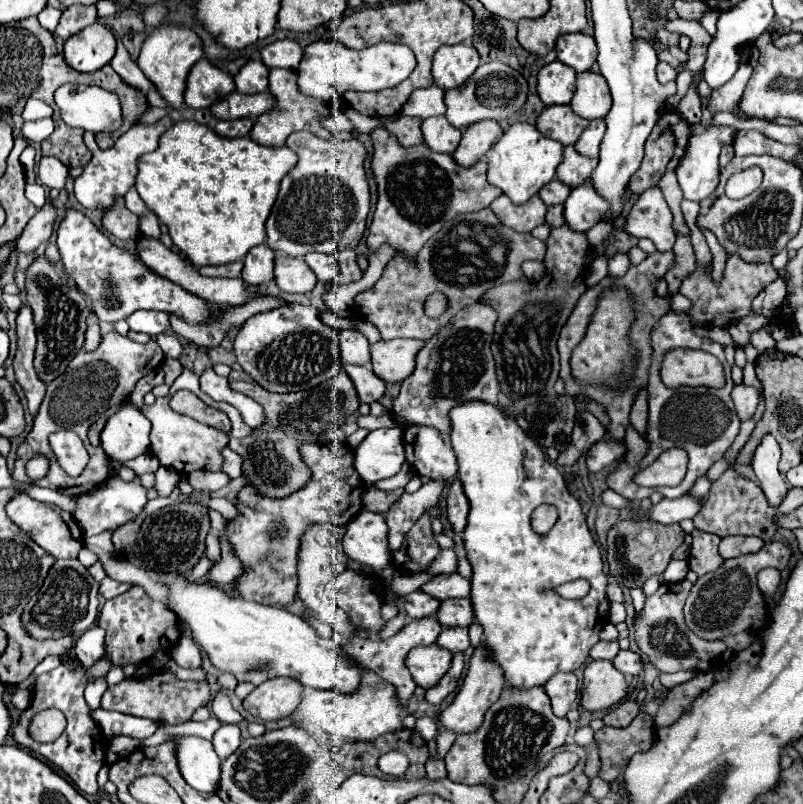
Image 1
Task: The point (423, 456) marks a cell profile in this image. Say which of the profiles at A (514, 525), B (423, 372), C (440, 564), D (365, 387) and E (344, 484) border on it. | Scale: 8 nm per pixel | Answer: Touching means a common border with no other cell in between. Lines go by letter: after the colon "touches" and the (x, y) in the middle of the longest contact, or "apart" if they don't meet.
A: touches (455, 456)
B: touches (429, 427)
C: apart
D: apart
E: apart

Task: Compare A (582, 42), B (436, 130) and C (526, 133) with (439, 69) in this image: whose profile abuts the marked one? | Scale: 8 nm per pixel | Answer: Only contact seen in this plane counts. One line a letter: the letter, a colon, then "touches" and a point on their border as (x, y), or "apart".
A: apart
B: apart
C: apart

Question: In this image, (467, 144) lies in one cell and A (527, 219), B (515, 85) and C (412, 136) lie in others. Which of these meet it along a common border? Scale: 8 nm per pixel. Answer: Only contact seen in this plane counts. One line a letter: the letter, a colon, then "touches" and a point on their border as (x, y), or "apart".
A: apart
B: touches (481, 120)
C: apart

